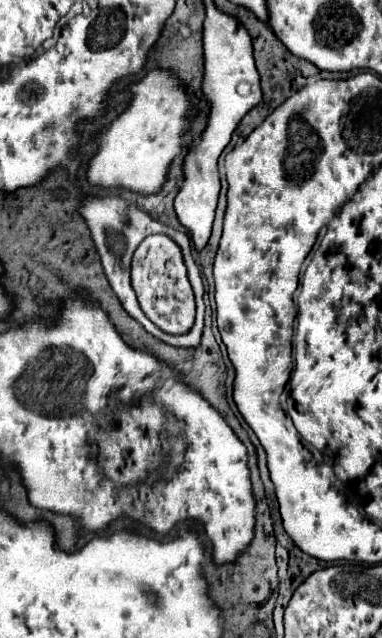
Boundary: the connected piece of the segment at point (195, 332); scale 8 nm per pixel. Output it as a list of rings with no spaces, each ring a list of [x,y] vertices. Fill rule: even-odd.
[[[90,196],[90,198],[84,198],[80,200],[80,206],[78,206],[78,214],[84,218],[86,226],[90,228],[90,234],[92,234],[92,240],[96,244],[96,250],[100,254],[100,260],[102,260],[102,266],[104,266],[104,272],[106,272],[106,278],[110,282],[110,286],[114,288],[116,296],[122,300],[122,306],[124,310],[134,318],[138,320],[146,332],[150,332],[152,336],[160,338],[162,342],[166,344],[174,344],[174,346],[182,346],[182,348],[194,348],[200,344],[200,336],[202,336],[202,326],[204,326],[204,302],[202,302],[202,294],[204,294],[204,286],[202,286],[202,278],[200,278],[200,270],[190,254],[190,240],[184,232],[178,232],[158,220],[154,220],[150,214],[146,214],[144,210],[140,210],[138,206],[126,202],[122,196]],[[150,234],[166,234],[170,236],[182,250],[184,254],[184,260],[186,260],[186,268],[188,268],[188,280],[192,284],[192,290],[196,292],[196,318],[194,318],[194,324],[190,328],[190,332],[186,334],[166,334],[162,332],[156,324],[152,324],[146,314],[140,310],[138,306],[138,300],[136,300],[136,294],[130,286],[130,260],[132,260],[132,254],[134,250],[138,248],[138,244],[150,236]]]

